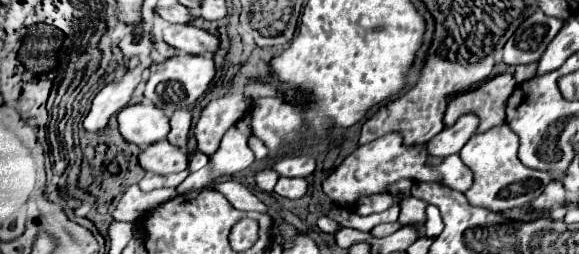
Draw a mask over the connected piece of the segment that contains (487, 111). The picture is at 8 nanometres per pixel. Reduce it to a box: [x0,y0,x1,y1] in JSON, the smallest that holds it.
[444,72,518,132]

